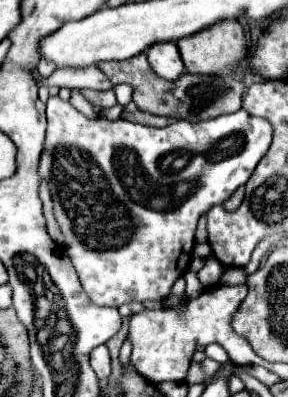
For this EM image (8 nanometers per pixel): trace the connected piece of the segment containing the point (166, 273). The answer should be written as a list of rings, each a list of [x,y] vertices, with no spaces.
[[[50,97],[46,117],[48,131],[38,175],[50,187],[54,217],[64,235],[64,251],[80,277],[84,293],[100,307],[166,299],[174,281],[188,271],[200,215],[216,203],[224,203],[248,181],[272,141],[270,123],[250,117],[244,109],[200,123],[180,119],[158,129],[126,119],[108,121],[99,115],[88,119],[60,97]]]

